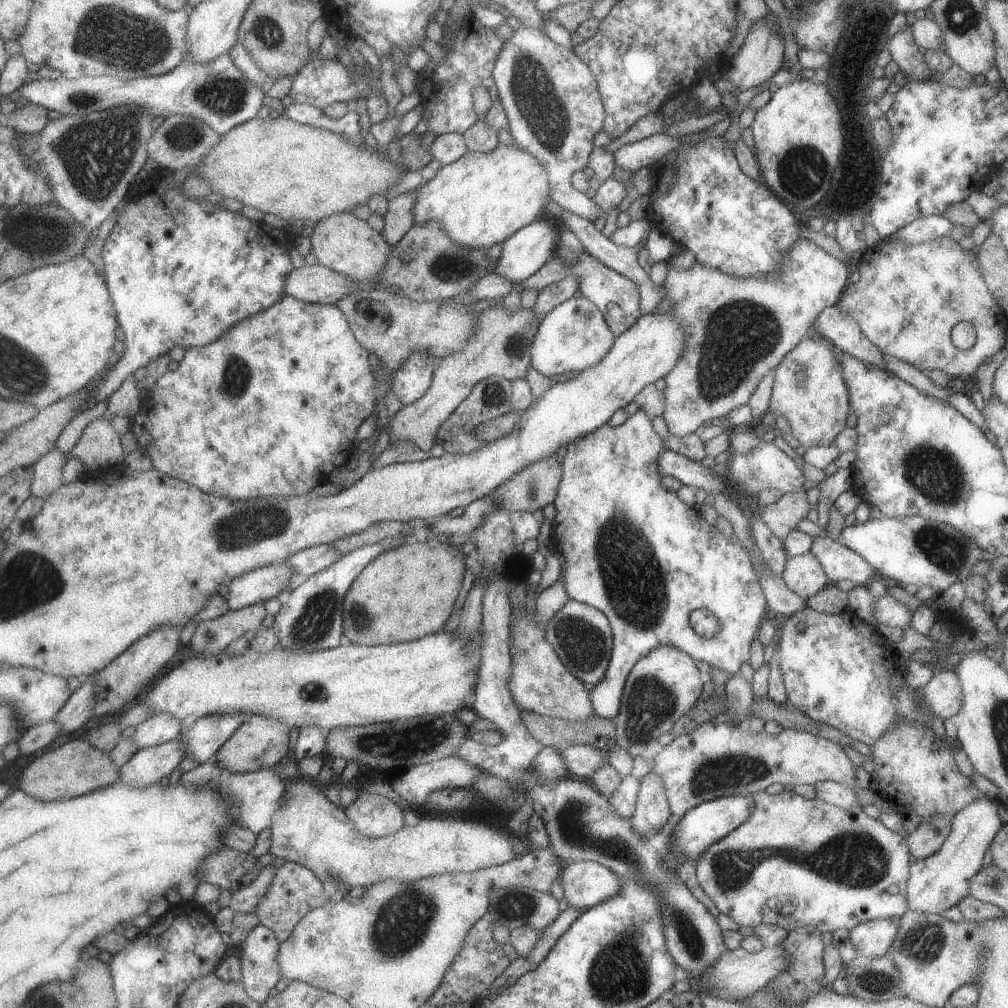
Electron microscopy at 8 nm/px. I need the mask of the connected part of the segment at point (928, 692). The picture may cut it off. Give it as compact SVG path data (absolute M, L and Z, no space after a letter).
M954 668L934 672L923 690L924 700L936 716L955 719L962 710L962 688Z

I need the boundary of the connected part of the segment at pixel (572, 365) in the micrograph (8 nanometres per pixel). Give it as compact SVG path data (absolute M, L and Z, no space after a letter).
M585 296L574 297L546 316L534 348L534 366L548 376L561 378L568 372L582 372L589 366L596 366L613 348L615 340L615 334L597 303Z

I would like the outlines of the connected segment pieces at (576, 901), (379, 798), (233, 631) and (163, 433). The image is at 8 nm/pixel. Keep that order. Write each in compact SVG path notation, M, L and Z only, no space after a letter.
M592 861L565 865L562 884L566 904L581 909L592 909L622 894L621 876Z
M361 794L361 797L347 807L350 818L370 838L387 837L406 828L404 809L394 800L379 794Z
M260 602L240 610L229 610L226 614L200 623L192 640L196 656L210 658L222 654L242 634L259 630L268 618L267 602Z
M288 296L272 306L270 310L264 310L260 314L246 318L222 340L204 346L204 348L189 348L180 363L180 370L168 372L164 378L160 378L158 388L154 392L154 404L150 408L152 416L152 448L144 448L154 458L154 468L162 472L182 479L190 484L202 488L208 494L215 494L235 501L251 500L266 497L299 497L310 494L316 486L330 482L330 476L336 468L346 466L352 460L354 454L359 453L358 435L362 425L368 418L377 412L378 406L378 380L376 376L377 362L370 350L362 344L357 337L349 316L338 305L325 305L322 303L310 303L306 300Z

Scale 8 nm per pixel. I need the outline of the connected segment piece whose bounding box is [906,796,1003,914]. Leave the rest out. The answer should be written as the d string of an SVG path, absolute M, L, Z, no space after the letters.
M982 796L959 810L952 817L952 830L942 848L936 854L918 859L910 865L910 878L906 887L908 911L942 914L944 910L956 906L962 898L966 898L970 882L982 868L986 850L1002 825L996 800L987 796Z

